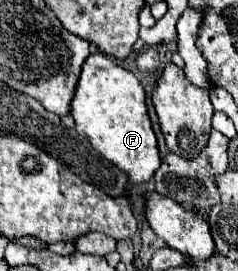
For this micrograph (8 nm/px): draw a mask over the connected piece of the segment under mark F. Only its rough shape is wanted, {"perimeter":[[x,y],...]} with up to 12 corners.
{"perimeter":[[103,53],[71,101],[95,151],[147,183],[161,165],[139,79]]}

